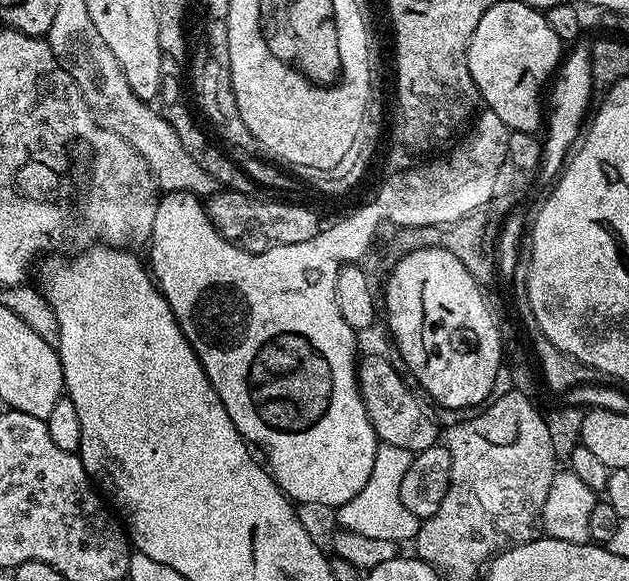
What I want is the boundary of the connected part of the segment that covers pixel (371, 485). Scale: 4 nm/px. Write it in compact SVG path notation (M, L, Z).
M380 443L376 450L375 465L371 477L363 486L358 496L353 497L336 509L339 526L348 532L357 533L374 540L387 540L398 544L414 541L418 534L421 520L408 512L399 497L399 486L404 473L410 468L412 454L405 448Z

